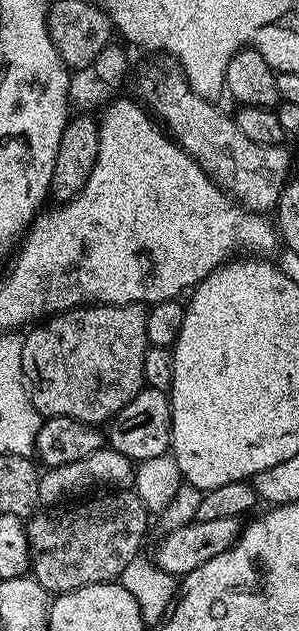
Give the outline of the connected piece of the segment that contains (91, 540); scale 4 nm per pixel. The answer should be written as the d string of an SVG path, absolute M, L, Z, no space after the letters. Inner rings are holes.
M115 489L110 493L91 497L88 503L79 503L68 511L51 509L48 515L35 513L26 520L27 552L31 554L30 574L49 593L72 591L94 583L109 583L122 576L125 565L129 565L140 554L143 538L147 535L149 512L141 497L131 489Z

